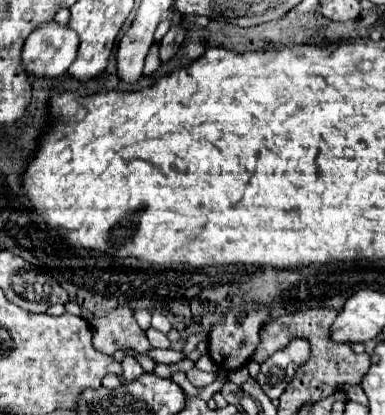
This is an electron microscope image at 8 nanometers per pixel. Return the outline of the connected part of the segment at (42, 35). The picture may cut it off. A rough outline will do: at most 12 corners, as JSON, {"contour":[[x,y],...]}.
{"contour":[[55,22],[33,32],[23,70],[37,78],[65,74],[77,34]]}

